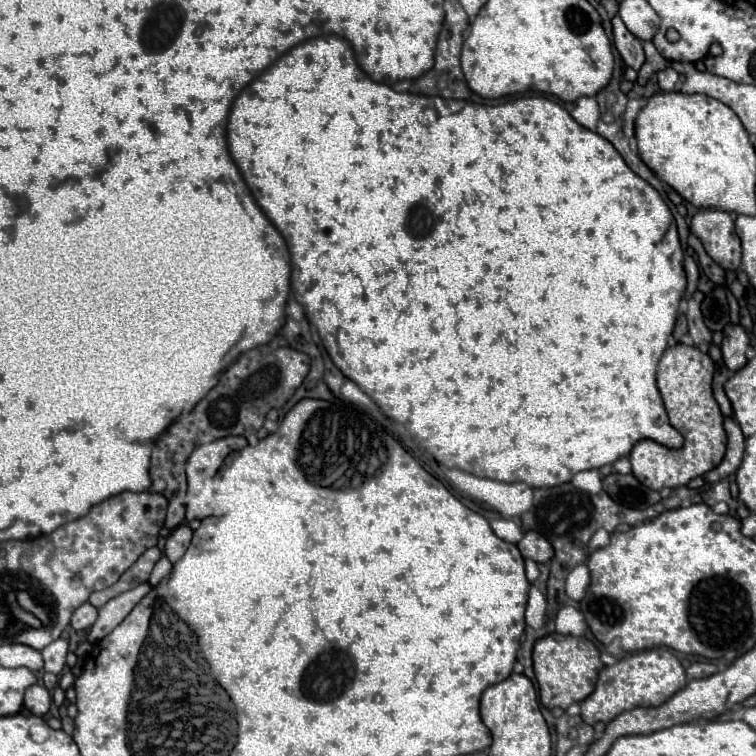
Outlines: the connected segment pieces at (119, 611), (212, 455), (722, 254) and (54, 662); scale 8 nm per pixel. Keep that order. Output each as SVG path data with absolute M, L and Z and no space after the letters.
M145 582L145 584L139 584L127 592L111 598L105 606L99 608L99 618L91 626L87 640L91 644L97 644L101 638L105 638L117 624L123 622L123 618L135 608L135 604L149 592L151 592L151 584Z
M227 436L209 444L201 444L193 450L185 464L187 472L186 520L207 518L213 514L213 486L211 480L219 470L225 456L233 450L241 450L247 446L243 436Z
M719 208L699 210L691 220L691 232L703 242L707 254L725 270L739 270L741 242L733 216Z
M57 638L55 642L51 642L49 646L45 646L41 650L43 654L43 660L45 660L45 672L53 672L53 674L59 674L65 666L65 656L67 656L67 650L69 650L69 640L67 638Z

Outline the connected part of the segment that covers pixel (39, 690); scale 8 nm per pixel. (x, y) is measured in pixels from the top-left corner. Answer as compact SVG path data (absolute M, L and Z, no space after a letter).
M33 684L27 688L27 692L24 695L24 708L27 708L29 712L37 714L37 716L43 716L49 712L49 706L51 706L51 694L47 692L45 686L39 686L39 684Z

